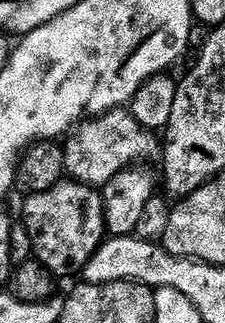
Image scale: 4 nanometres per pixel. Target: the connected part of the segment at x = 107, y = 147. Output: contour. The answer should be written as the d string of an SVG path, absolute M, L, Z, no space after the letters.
M115 109L112 110L110 112L108 112L107 114L103 114L100 117L97 117L95 120L88 120L85 121L68 139L67 139L67 143L65 143L64 146L64 167L65 167L65 173L71 178L71 179L75 179L77 181L80 181L89 186L103 186L105 184L107 184L108 181L110 181L111 178L113 178L114 175L116 175L117 173L119 173L120 171L122 171L123 169L125 169L126 167L131 167L135 162L142 162L142 161L138 161L138 160L156 160L159 161L161 159L162 156L162 146L161 143L159 141L153 142L152 139L150 138L151 135L143 128L143 126L141 124L139 124L139 122L137 122L137 120L133 117L133 115L129 112L126 111L125 109Z

